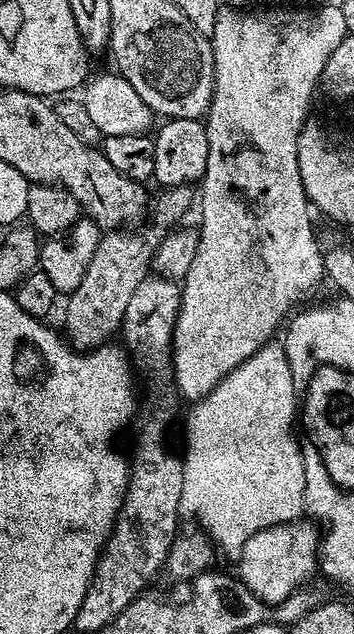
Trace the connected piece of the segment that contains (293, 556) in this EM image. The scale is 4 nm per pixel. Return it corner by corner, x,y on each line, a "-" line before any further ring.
295,521
293,523
277,523
268,529
260,529
244,541
244,549
236,560
237,578
261,603
277,605
299,589
313,577
314,571
320,567
320,531
313,522

